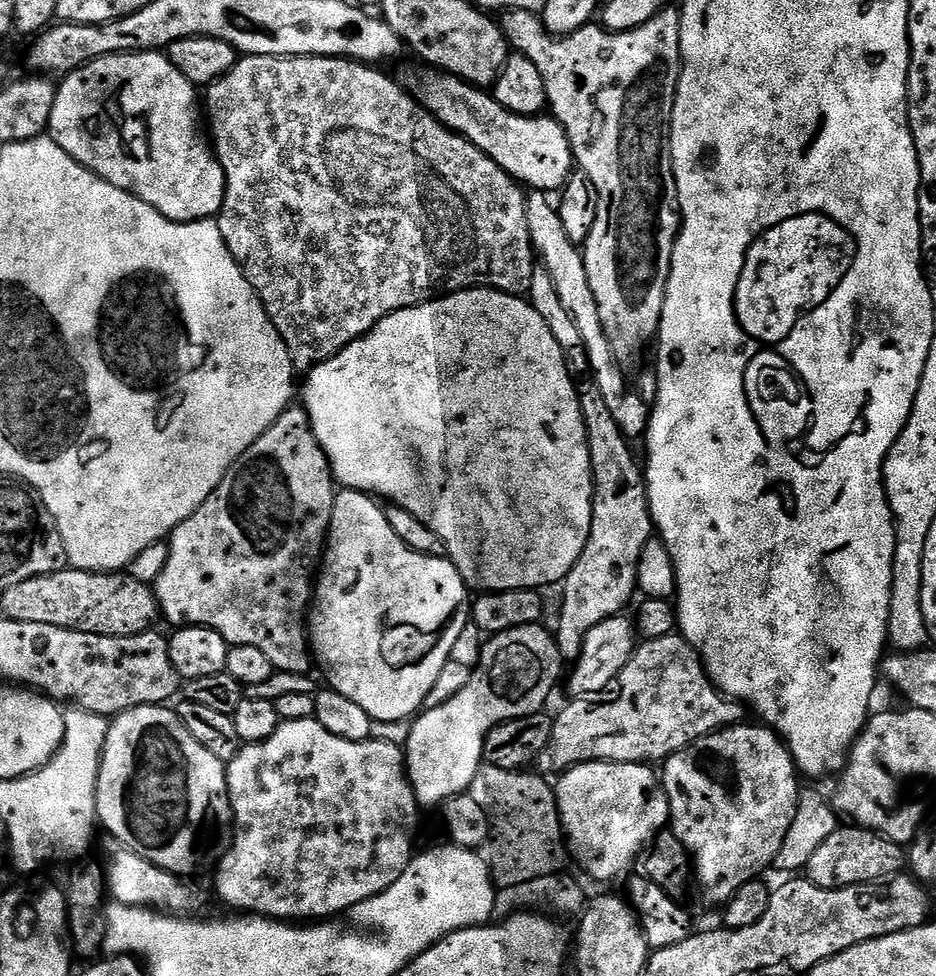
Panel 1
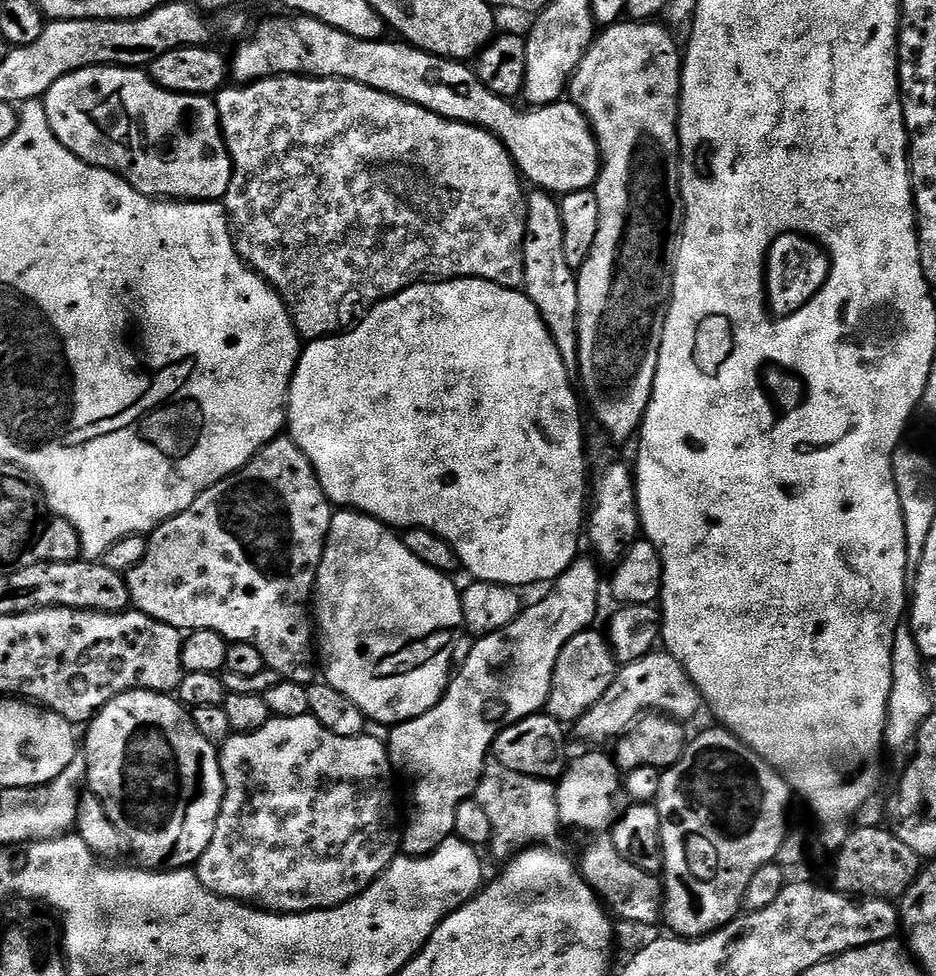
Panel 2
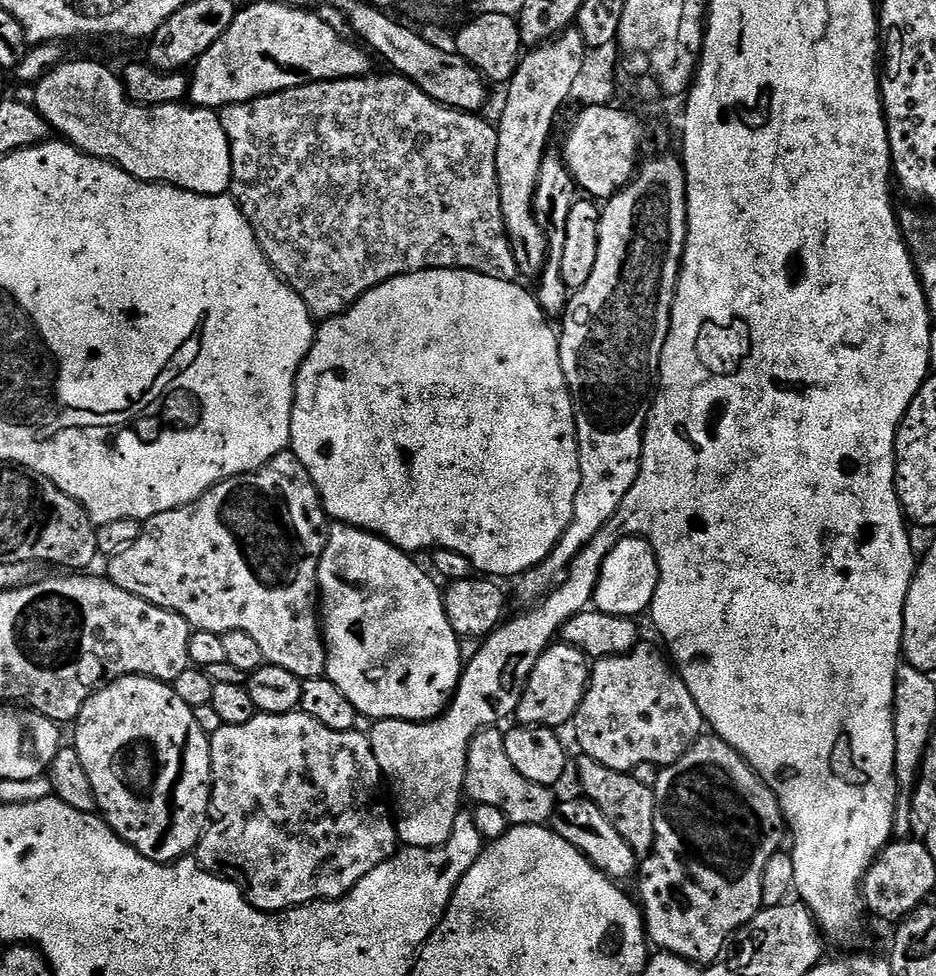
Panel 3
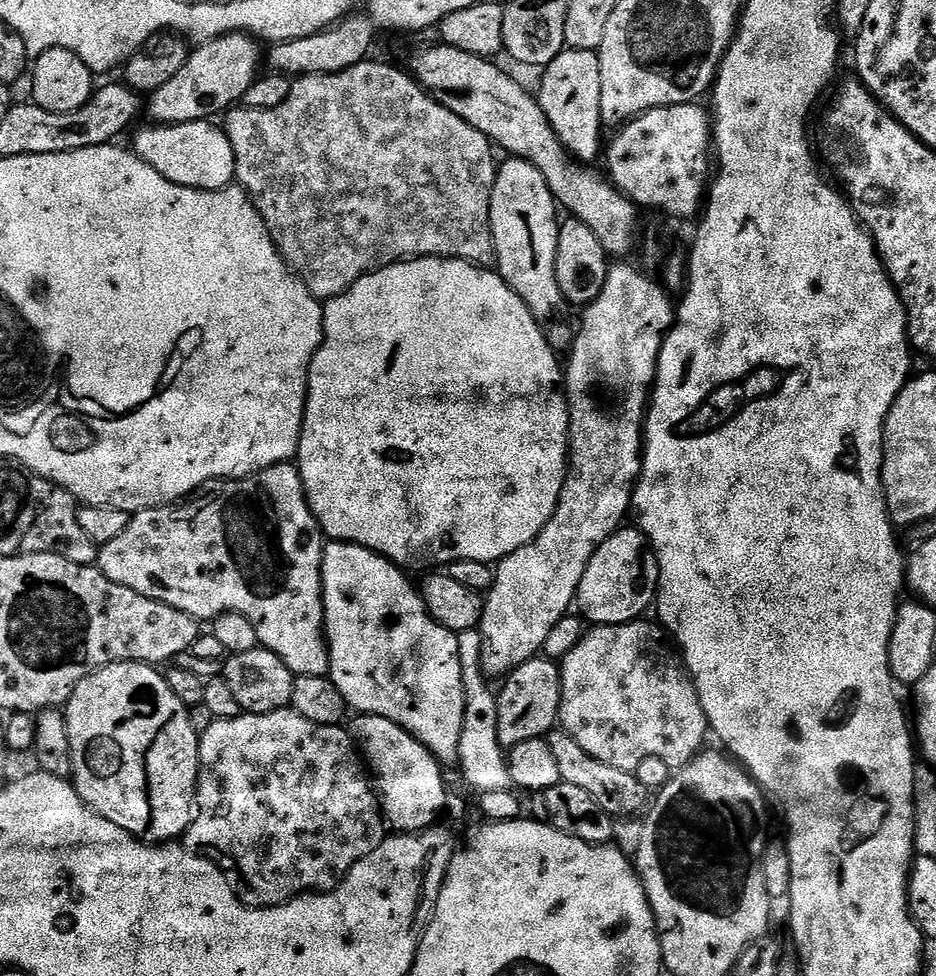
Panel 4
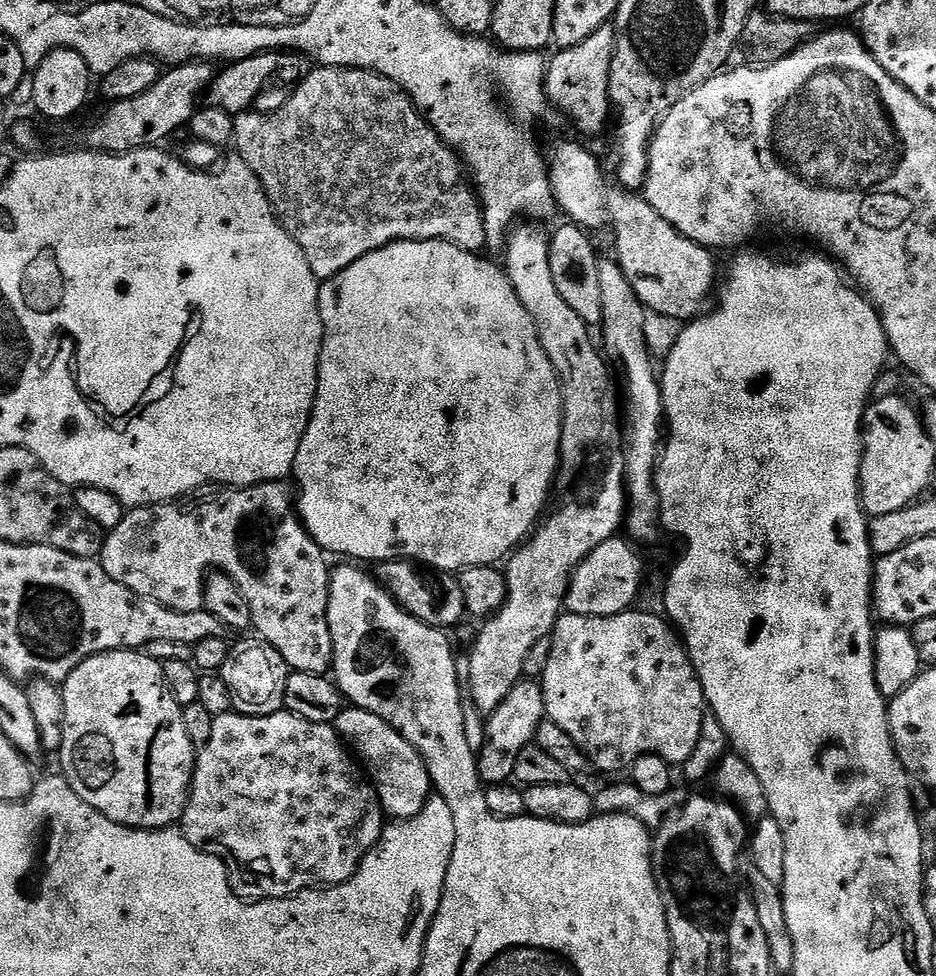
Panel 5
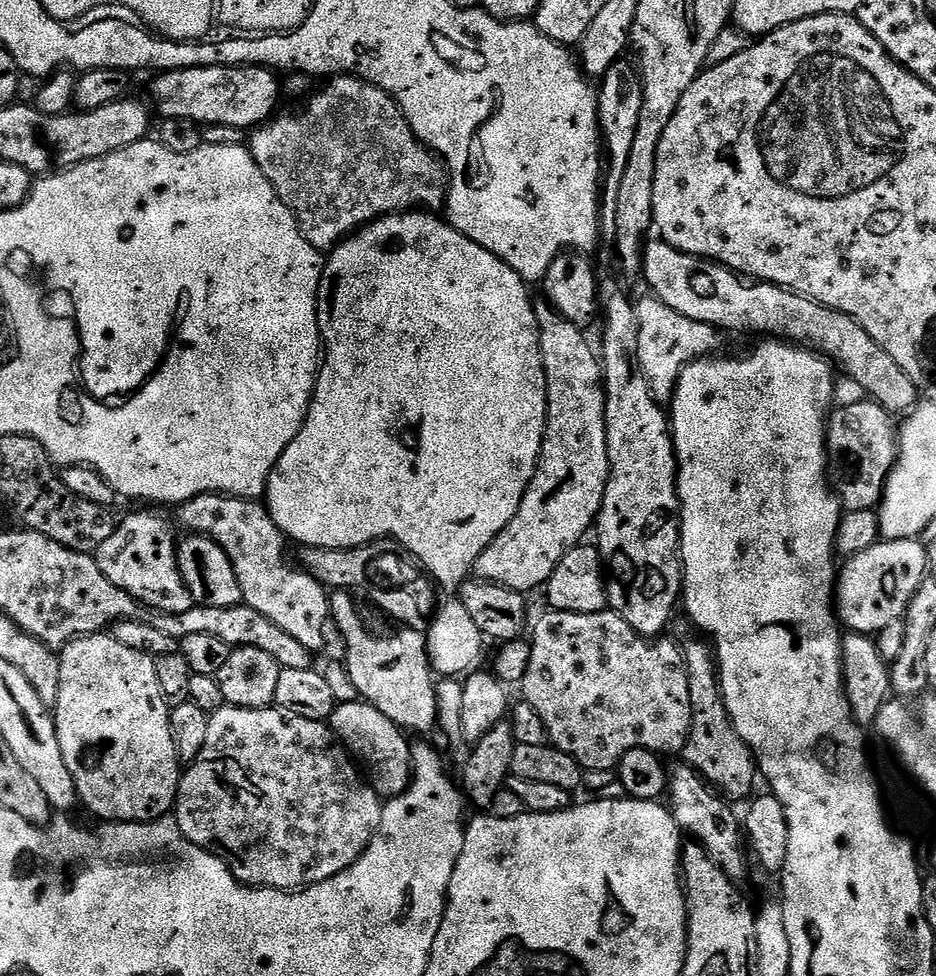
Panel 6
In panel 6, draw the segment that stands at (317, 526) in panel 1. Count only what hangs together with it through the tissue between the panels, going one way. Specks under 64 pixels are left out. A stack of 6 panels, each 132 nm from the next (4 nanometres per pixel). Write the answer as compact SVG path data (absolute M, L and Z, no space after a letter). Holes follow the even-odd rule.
M209 494L188 501L187 511L192 511L191 531L211 536L219 544L233 546L244 544L248 551L248 576L246 572L246 603L258 610L274 626L282 626L286 634L298 638L310 653L319 653L324 644L324 631L330 628L330 596L309 572L288 561L289 541L274 522L267 507L259 499L244 500L241 496ZM136 512L133 516L121 519L116 525L114 534L102 542L102 546L94 553L98 566L118 590L126 590L145 609L153 608L156 614L169 616L170 614L186 614L186 610L194 607L190 590L186 590L184 579L180 573L180 567L176 561L176 550L178 547L178 536L172 533L172 528L160 516L152 512Z

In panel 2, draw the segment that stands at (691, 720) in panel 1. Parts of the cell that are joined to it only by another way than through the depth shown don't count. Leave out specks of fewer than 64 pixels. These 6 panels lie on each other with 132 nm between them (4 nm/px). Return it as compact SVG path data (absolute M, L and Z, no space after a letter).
M657 650L646 658L638 658L638 662L623 665L617 671L610 690L606 690L606 694L602 694L602 698L598 698L598 702L594 702L594 706L590 706L586 714L582 714L582 718L574 725L574 731L577 738L585 740L588 746L604 746L600 744L606 743L607 740L615 741L623 736L645 714L663 714L673 720L689 722L688 720L694 719L699 714L700 708L702 709L702 697L694 686L690 674L686 674L684 667L667 650Z

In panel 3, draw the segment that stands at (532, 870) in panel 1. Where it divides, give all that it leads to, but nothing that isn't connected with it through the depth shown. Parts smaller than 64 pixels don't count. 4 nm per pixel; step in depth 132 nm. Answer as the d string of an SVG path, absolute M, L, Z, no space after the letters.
M489 726L486 728L481 728L479 732L476 733L476 737L470 742L468 747L468 757L466 758L466 774L464 775L464 791L470 797L473 796L473 801L476 804L485 804L486 806L498 806L498 810L502 810L502 814L506 814L509 825L519 826L522 824L539 824L541 826L547 825L552 818L552 811L555 810L558 803L558 796L555 796L555 791L552 790L542 790L538 782L530 782L530 778L522 778L522 774L518 774L518 770L514 770L514 765L510 763L510 758L506 758L506 742L504 741L504 732L501 731L499 727Z

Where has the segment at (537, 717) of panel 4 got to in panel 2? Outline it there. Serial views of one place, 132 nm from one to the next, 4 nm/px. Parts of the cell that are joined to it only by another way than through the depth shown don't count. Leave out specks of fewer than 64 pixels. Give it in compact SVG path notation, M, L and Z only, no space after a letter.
M589 630L579 632L558 654L558 662L554 666L554 678L550 686L547 715L553 716L565 726L575 725L577 720L610 690L618 671L615 656L612 655L612 645L609 644L607 635L603 631Z

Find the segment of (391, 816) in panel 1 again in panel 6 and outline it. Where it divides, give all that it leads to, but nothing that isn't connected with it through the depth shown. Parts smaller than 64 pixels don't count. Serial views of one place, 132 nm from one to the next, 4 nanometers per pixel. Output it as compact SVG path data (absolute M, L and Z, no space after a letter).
M225 706L209 715L210 731L206 734L206 746L202 746L202 754L193 764L183 769L180 777L180 788L176 791L174 819L182 830L182 834L194 846L212 852L232 871L232 877L240 884L250 888L282 888L299 890L315 884L326 882L326 878L334 878L342 874L364 853L366 846L380 829L382 797L372 789L371 784L362 775L343 744L337 740L331 727L325 721L301 718L298 714L290 714L290 710L282 710L275 706L270 708L233 708Z

